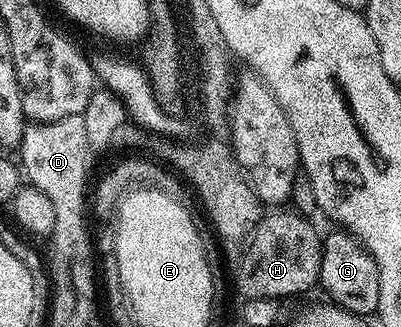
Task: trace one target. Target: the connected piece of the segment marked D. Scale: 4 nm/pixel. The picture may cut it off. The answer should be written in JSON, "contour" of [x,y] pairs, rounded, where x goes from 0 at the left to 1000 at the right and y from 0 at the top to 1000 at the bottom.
{"contour":[[[202,355],[147,361],[115,379],[75,376],[47,456],[47,489],[67,489],[60,547],[80,572],[107,581],[137,642],[130,768],[162,771],[162,795],[172,795],[172,807],[192,807],[192,820],[212,820],[212,795],[237,795],[237,758],[229,743],[222,749],[222,697],[212,688],[212,560],[222,550],[222,477],[227,456]]]}

